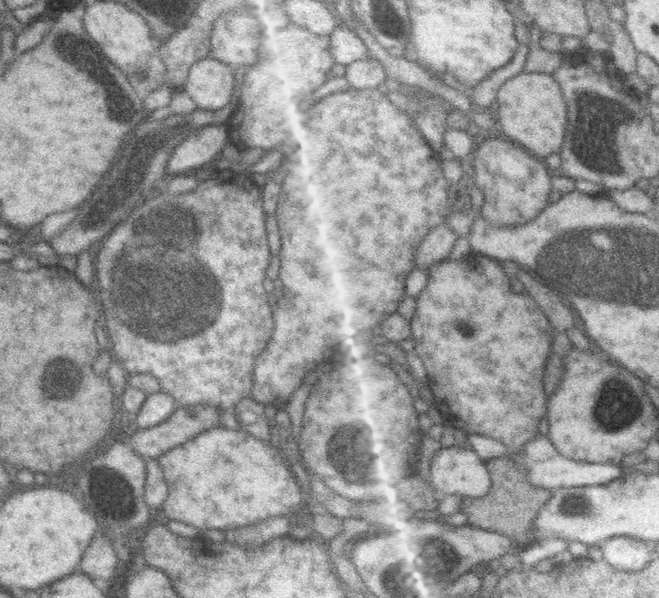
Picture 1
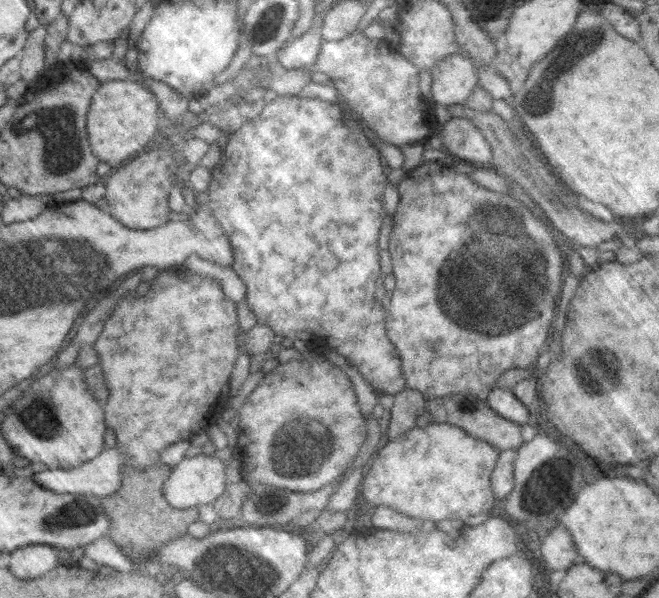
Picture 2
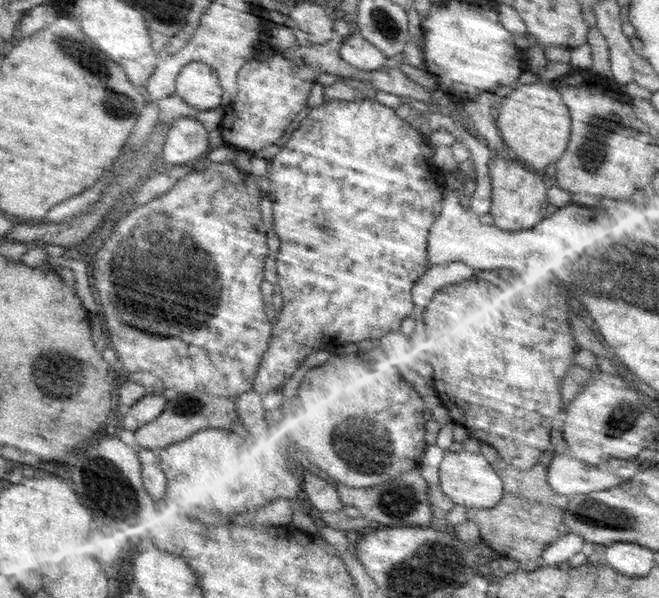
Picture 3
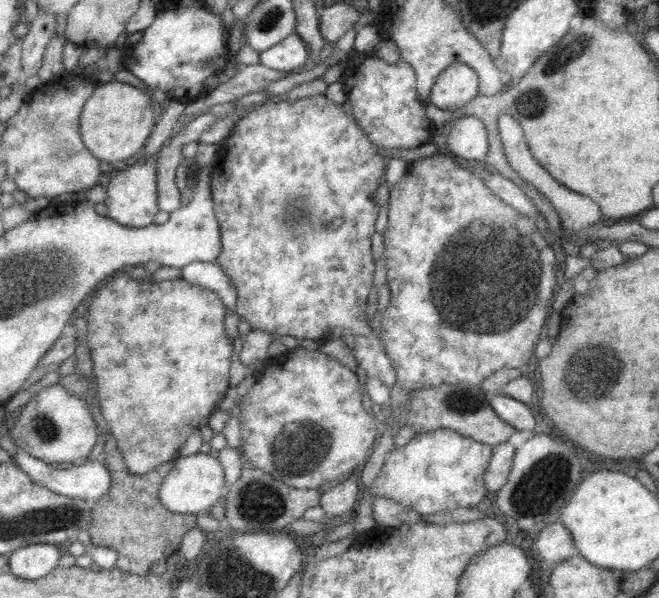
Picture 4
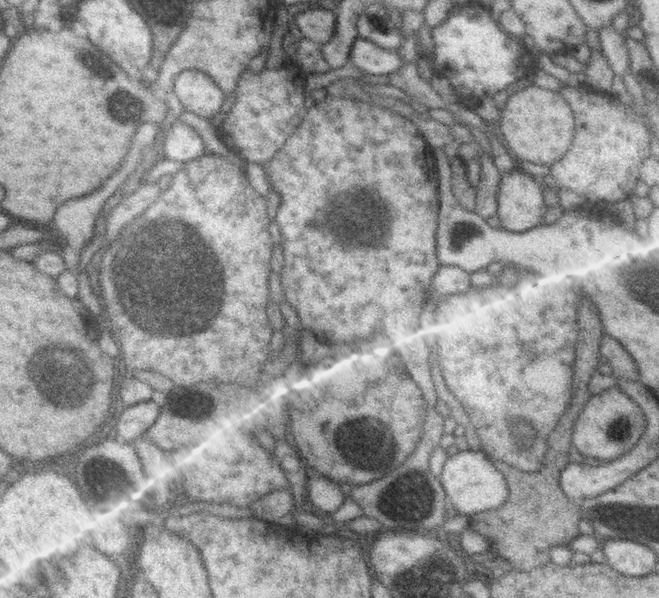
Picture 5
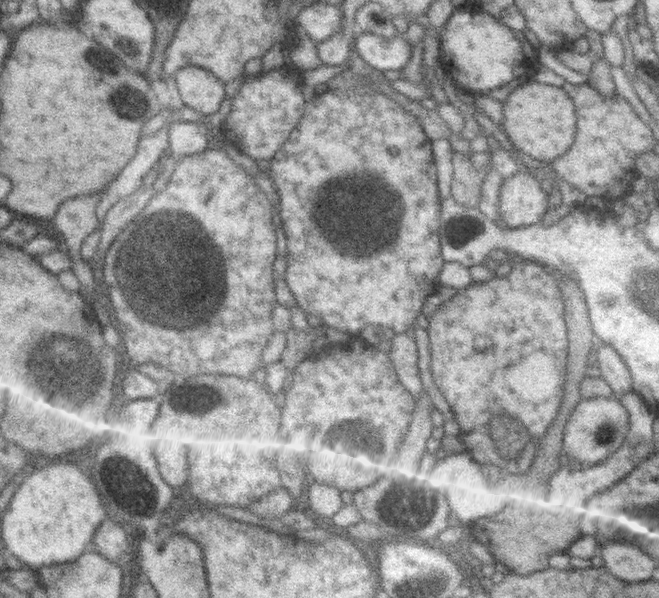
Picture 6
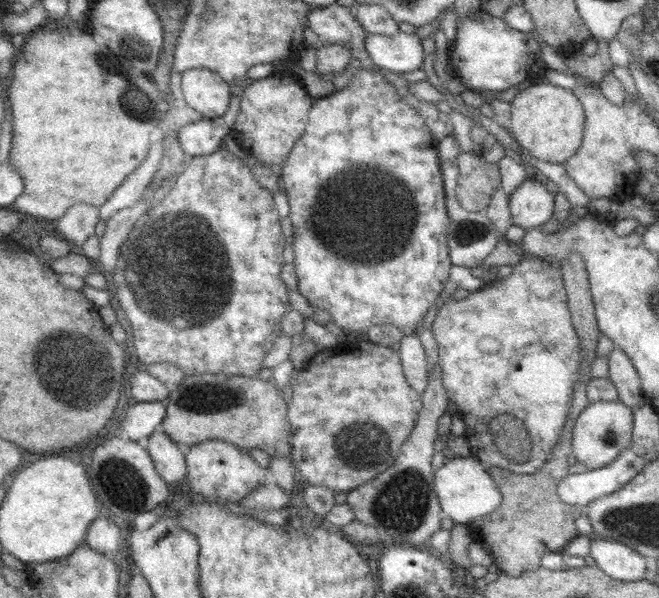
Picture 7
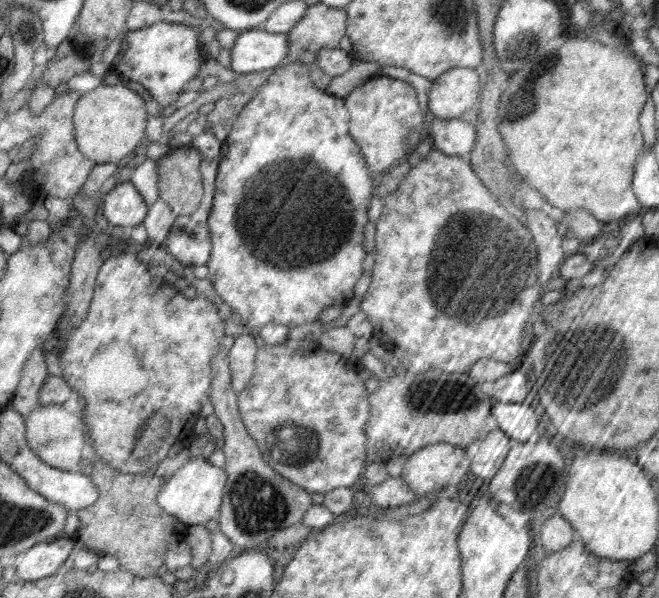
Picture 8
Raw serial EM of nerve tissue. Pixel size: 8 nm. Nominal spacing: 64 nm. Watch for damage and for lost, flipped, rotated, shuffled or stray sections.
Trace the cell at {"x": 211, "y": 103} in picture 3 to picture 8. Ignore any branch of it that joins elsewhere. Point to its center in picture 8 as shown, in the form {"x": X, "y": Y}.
{"x": 449, "y": 93}

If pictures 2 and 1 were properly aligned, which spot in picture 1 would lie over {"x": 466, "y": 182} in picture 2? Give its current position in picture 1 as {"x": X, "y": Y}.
{"x": 194, "y": 189}

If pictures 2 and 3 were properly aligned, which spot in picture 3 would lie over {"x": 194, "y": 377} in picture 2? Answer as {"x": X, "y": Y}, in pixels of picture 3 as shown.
{"x": 469, "y": 374}

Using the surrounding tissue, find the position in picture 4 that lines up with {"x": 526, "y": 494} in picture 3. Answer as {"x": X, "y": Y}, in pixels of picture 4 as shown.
{"x": 137, "y": 497}

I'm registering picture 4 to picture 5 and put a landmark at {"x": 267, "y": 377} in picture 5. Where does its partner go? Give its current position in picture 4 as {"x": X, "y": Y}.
{"x": 385, "y": 372}

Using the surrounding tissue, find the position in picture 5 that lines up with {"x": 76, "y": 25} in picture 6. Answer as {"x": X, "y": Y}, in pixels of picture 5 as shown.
{"x": 75, "y": 30}

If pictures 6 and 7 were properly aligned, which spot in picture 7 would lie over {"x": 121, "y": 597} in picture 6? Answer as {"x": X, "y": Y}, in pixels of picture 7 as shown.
{"x": 115, "y": 595}

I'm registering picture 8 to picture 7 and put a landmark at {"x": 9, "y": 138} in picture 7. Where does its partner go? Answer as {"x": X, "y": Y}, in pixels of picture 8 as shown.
{"x": 649, "y": 138}

